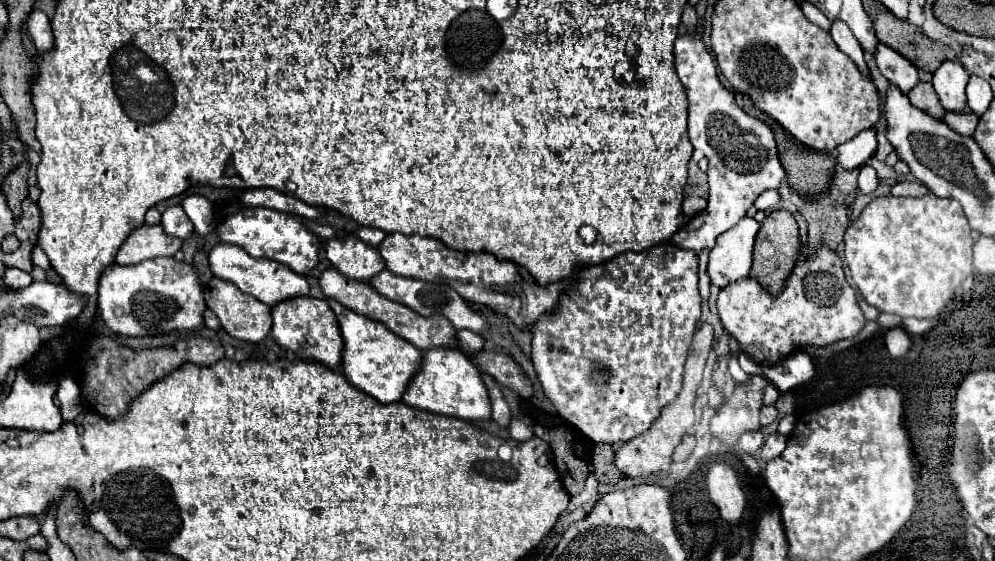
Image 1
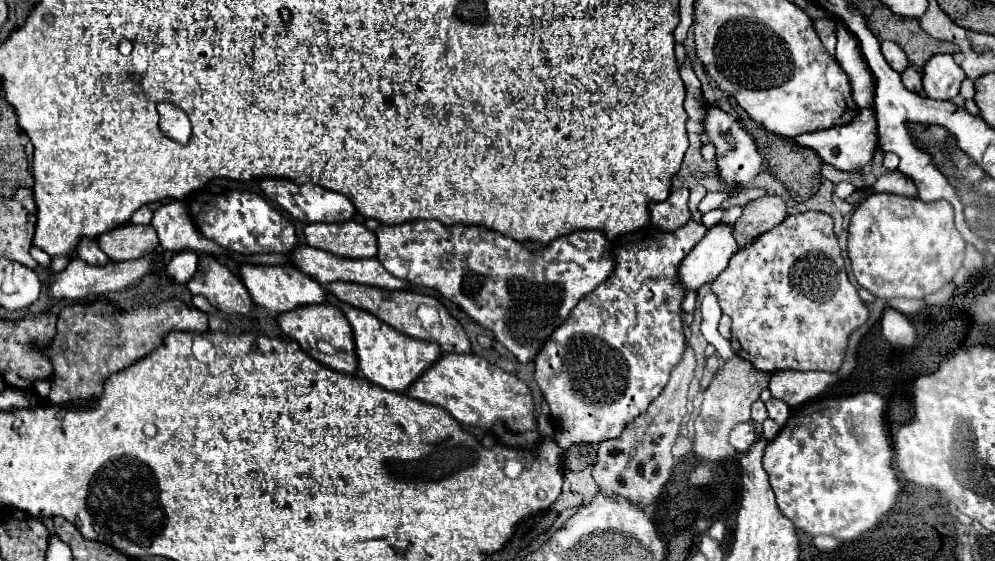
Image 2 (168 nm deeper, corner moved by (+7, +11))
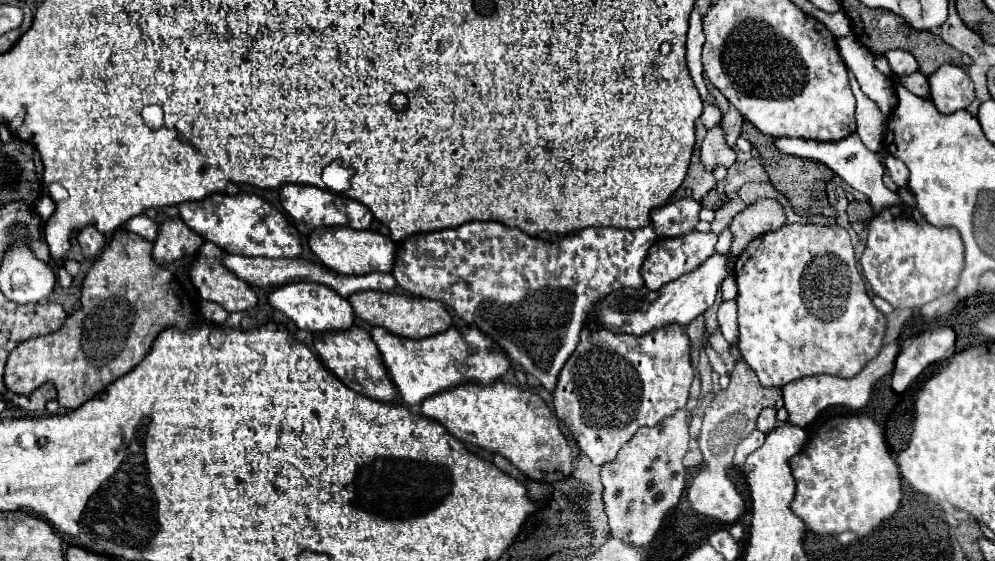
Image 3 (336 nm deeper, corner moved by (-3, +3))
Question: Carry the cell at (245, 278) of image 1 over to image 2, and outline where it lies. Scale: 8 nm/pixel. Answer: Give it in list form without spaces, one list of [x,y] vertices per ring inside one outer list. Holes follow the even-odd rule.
[[[241,264],[239,276],[241,276],[243,284],[247,286],[253,302],[259,306],[265,306],[269,312],[275,312],[275,314],[289,312],[289,310],[293,310],[297,306],[305,306],[305,304],[321,304],[327,298],[325,290],[319,282],[311,280],[311,276],[307,276],[305,272],[299,272],[297,268],[291,268],[291,266]]]

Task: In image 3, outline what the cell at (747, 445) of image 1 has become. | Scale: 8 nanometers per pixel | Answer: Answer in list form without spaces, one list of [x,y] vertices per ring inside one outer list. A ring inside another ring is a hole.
[[[755,430],[751,436],[747,436],[745,440],[741,440],[741,444],[737,446],[737,452],[735,452],[733,462],[735,462],[737,466],[743,466],[743,464],[745,464],[745,458],[747,458],[751,452],[755,452],[755,450],[763,444],[763,440],[765,440],[765,434],[759,432],[759,430]]]

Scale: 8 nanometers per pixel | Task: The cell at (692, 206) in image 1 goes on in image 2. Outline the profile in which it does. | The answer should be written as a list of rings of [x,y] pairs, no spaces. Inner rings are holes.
[[[679,188],[679,190],[673,190],[665,202],[651,204],[653,225],[665,232],[673,232],[683,224],[687,224],[691,220],[687,198],[689,198],[689,190]]]

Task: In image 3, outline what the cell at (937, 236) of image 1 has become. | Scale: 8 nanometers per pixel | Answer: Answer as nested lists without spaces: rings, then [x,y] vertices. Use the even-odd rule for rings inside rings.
[[[895,206],[869,222],[869,238],[861,256],[861,266],[873,292],[887,300],[893,308],[921,308],[931,300],[955,290],[963,270],[963,242],[955,228],[933,228],[919,212]]]

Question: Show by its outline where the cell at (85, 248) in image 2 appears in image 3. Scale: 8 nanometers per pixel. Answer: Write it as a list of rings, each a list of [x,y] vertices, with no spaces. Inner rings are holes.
[[[91,224],[77,232],[77,242],[81,244],[85,256],[95,256],[105,246],[105,236]]]

